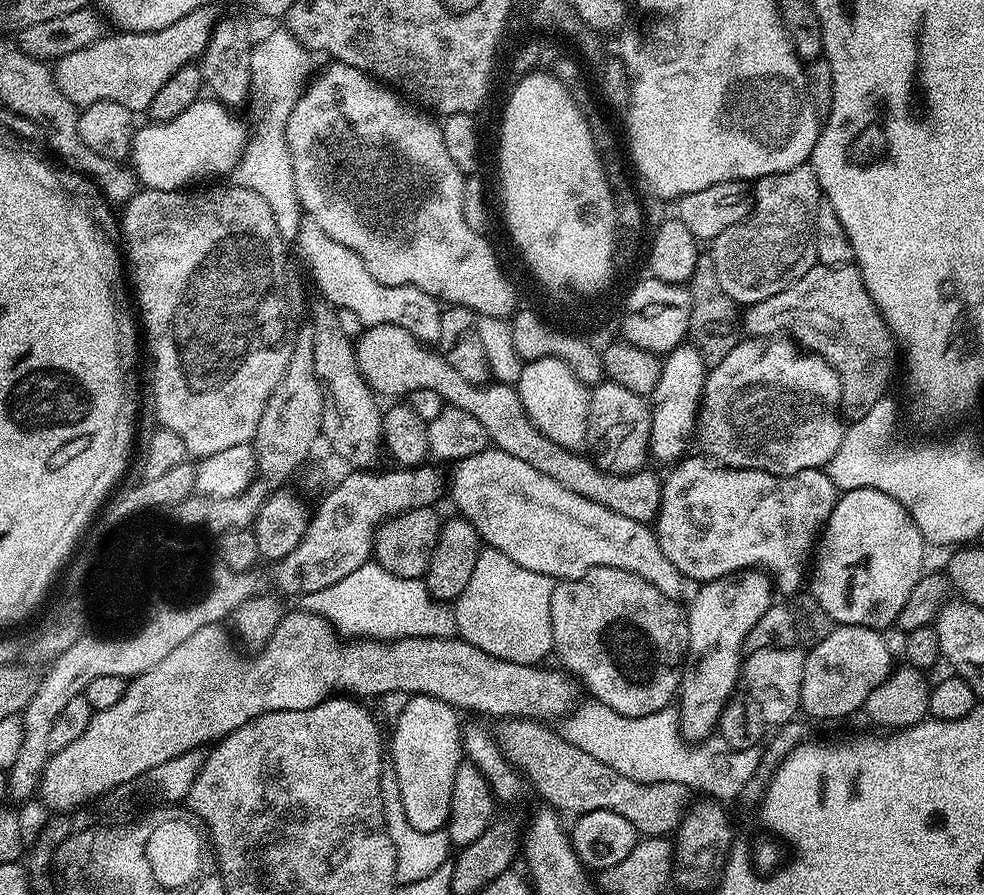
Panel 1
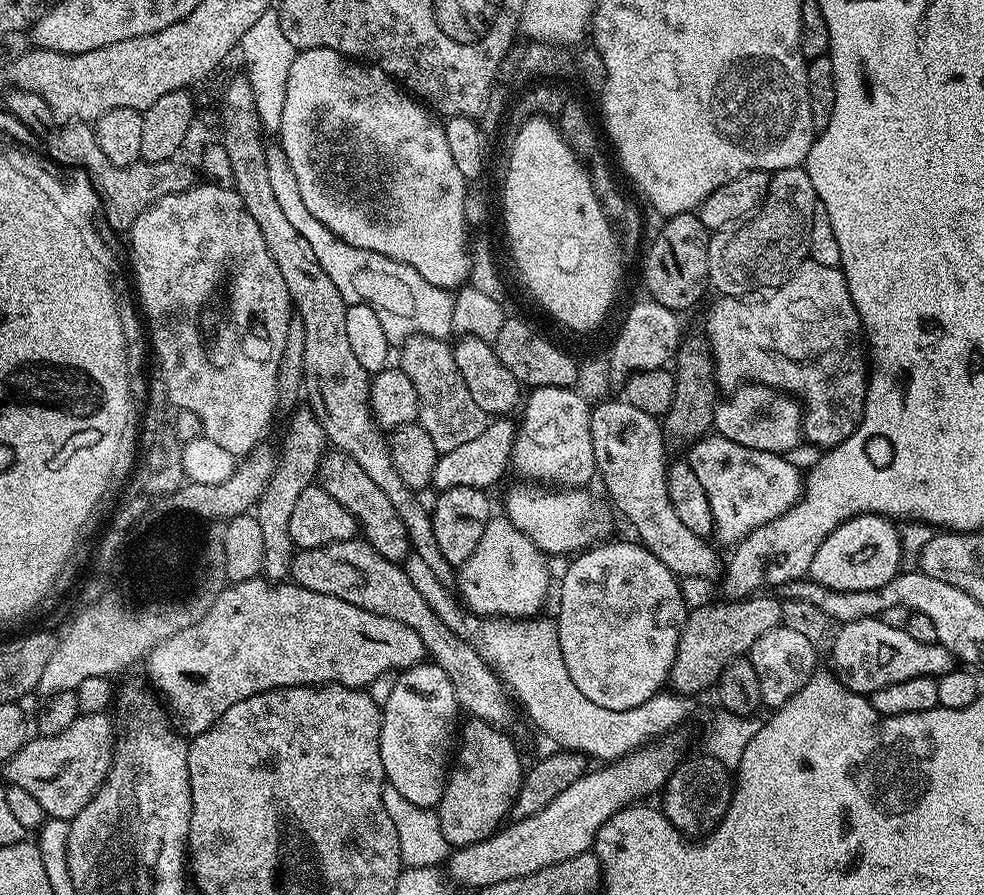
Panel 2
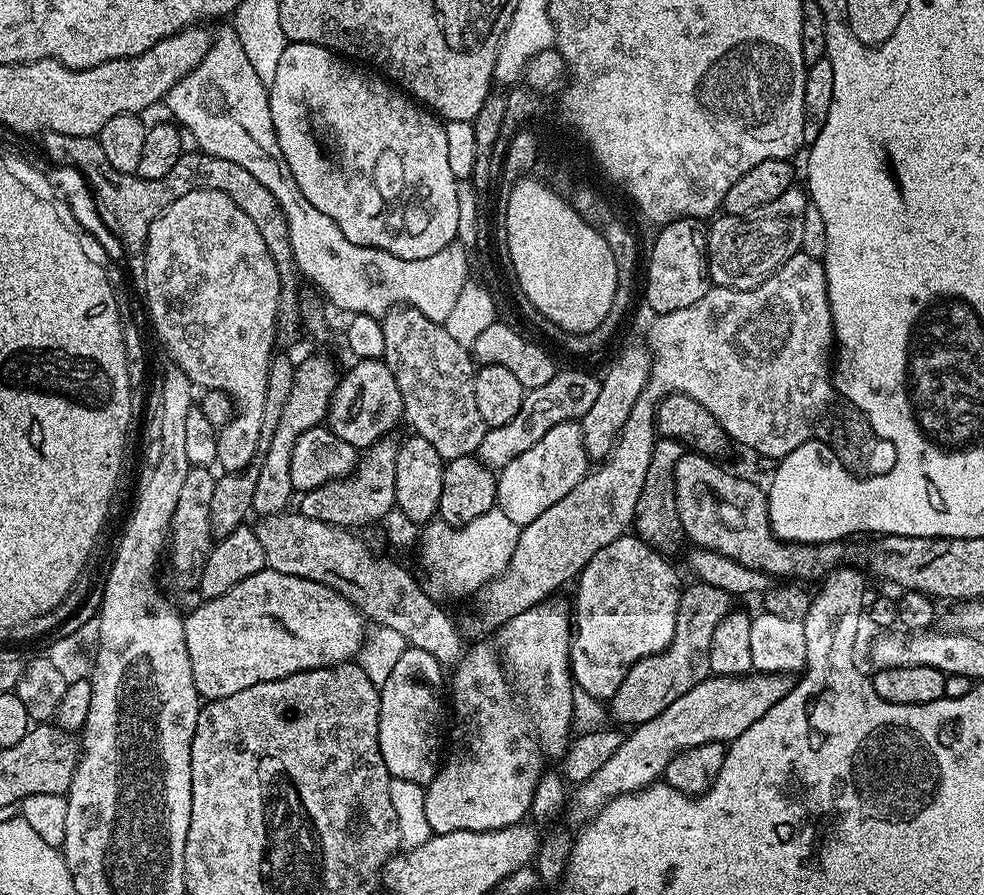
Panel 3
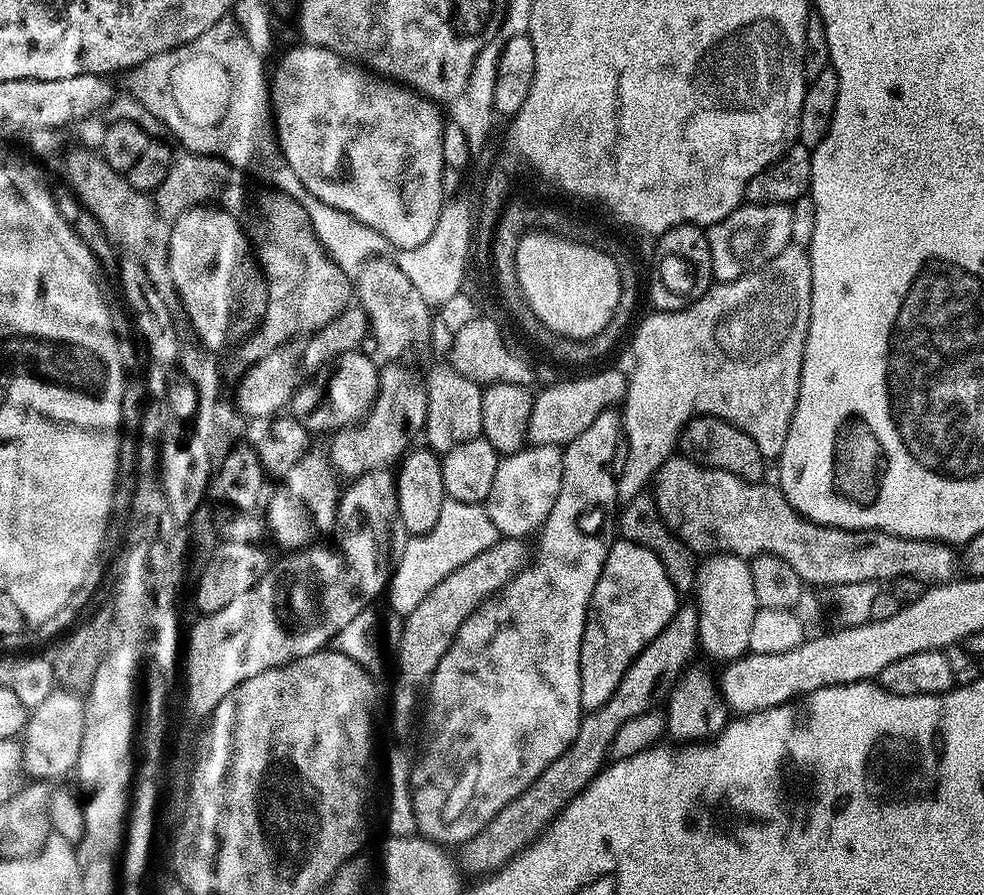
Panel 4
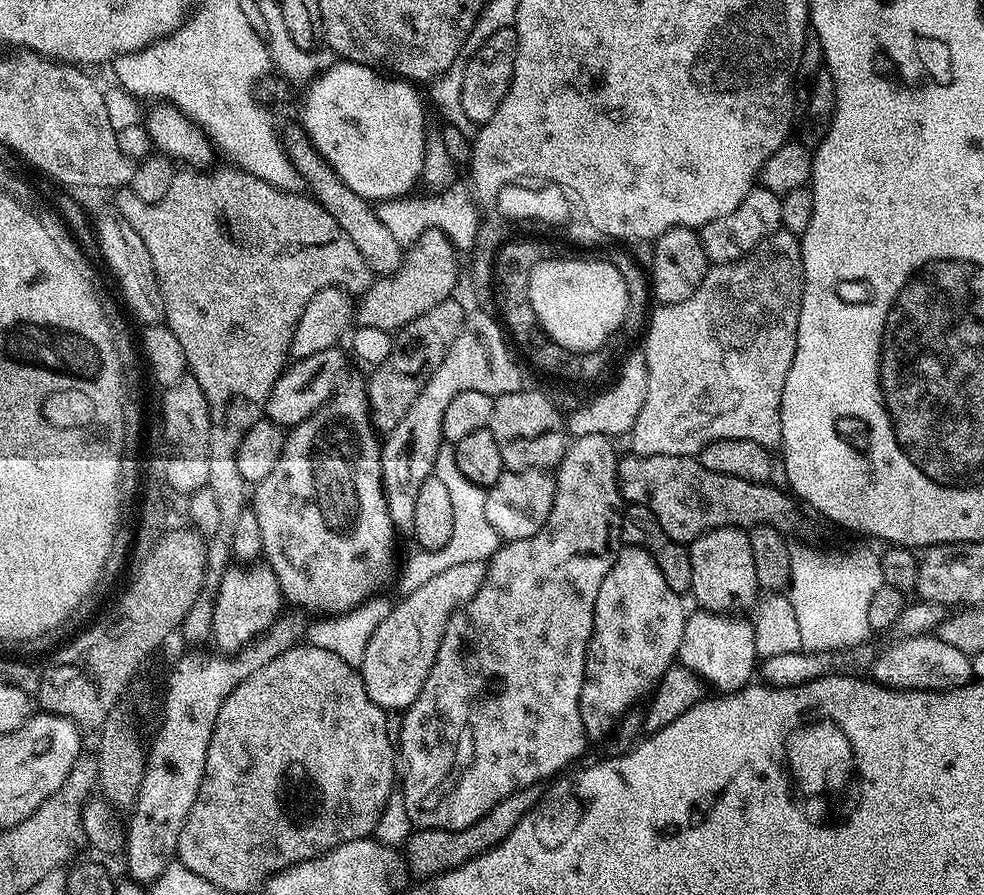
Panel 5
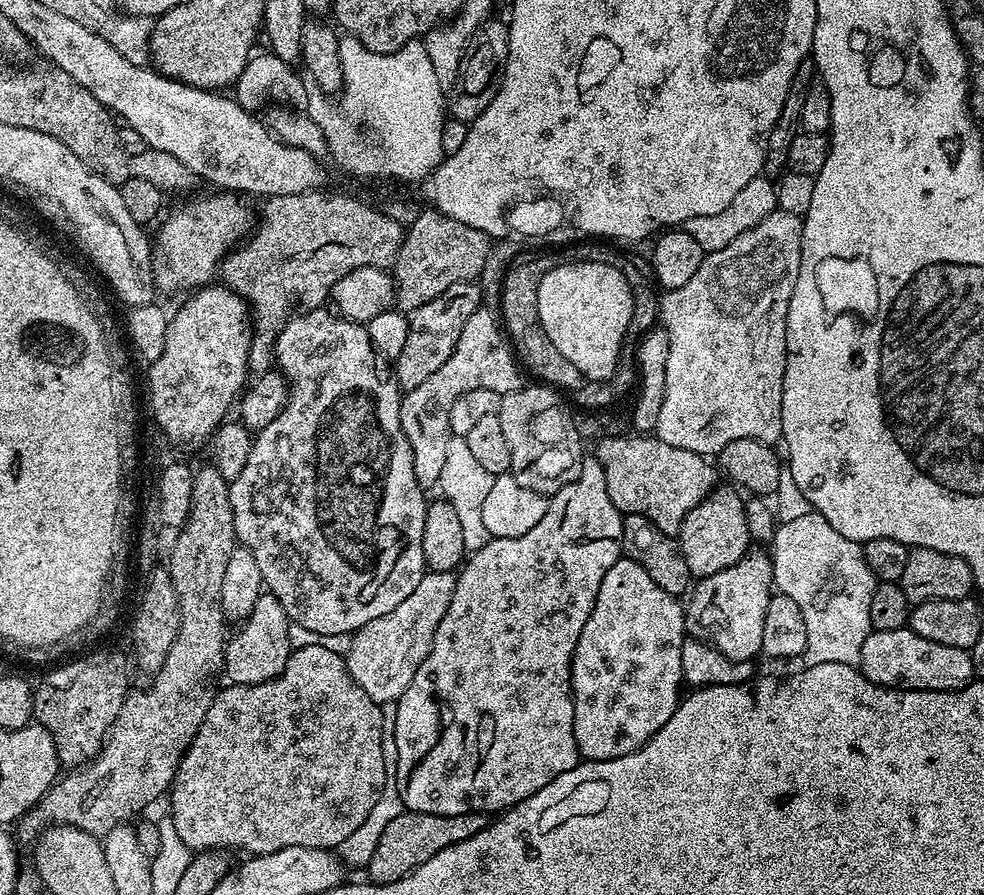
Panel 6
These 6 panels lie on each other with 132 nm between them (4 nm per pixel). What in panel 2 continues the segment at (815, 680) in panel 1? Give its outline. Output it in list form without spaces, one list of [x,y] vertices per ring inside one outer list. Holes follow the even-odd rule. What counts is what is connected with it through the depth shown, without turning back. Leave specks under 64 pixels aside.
[[[862,618],[860,621],[840,624],[831,637],[832,664],[834,675],[851,692],[870,694],[882,690],[882,686],[891,686],[893,682],[906,682],[906,678],[934,676],[939,678],[957,667],[958,661],[946,646],[927,644],[910,638],[904,628],[886,626],[878,618]]]

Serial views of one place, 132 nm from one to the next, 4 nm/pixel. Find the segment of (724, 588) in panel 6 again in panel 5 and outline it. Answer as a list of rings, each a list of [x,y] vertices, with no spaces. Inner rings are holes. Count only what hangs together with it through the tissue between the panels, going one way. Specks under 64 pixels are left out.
[[[696,610],[684,622],[682,642],[676,655],[678,663],[700,677],[705,685],[713,684],[720,694],[737,692],[753,683],[758,668],[758,657],[754,646],[754,630],[751,619],[739,620],[736,614],[721,614]]]

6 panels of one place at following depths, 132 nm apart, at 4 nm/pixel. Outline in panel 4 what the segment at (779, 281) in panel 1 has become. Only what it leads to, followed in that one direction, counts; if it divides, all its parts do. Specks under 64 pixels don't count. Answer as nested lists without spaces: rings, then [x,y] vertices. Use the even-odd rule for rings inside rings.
[[[745,202],[726,218],[722,218],[716,224],[707,225],[713,277],[720,282],[736,280],[778,258],[778,254],[782,254],[782,250],[786,250],[792,244],[791,214],[791,207],[787,204]]]

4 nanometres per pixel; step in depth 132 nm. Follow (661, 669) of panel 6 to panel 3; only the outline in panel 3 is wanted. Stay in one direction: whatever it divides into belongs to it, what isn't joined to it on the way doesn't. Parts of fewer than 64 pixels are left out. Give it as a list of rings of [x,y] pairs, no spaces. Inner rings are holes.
[[[625,534],[619,536],[614,542],[610,542],[610,546],[602,546],[602,550],[598,550],[598,554],[594,554],[594,558],[590,558],[590,562],[586,562],[586,566],[580,571],[580,575],[575,581],[576,608],[574,604],[574,627],[572,629],[572,649],[570,650],[572,679],[575,687],[581,688],[586,694],[592,695],[601,702],[611,701],[613,694],[618,690],[618,686],[622,686],[622,680],[626,678],[630,666],[634,666],[634,662],[638,662],[644,656],[653,656],[655,652],[662,651],[667,644],[672,643],[672,639],[674,638],[674,622],[678,614],[678,602],[680,601],[682,583],[680,584],[679,578],[676,577],[675,570],[664,560],[667,559],[661,553],[655,552],[639,536]]]

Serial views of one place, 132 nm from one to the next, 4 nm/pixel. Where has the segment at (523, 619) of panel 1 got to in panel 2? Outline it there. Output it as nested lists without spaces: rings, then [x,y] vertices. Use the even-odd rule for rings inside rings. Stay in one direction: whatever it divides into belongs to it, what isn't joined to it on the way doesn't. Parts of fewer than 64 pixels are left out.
[[[493,518],[482,534],[482,542],[459,569],[459,595],[468,611],[485,618],[532,618],[548,596],[548,564],[528,536],[507,518]]]

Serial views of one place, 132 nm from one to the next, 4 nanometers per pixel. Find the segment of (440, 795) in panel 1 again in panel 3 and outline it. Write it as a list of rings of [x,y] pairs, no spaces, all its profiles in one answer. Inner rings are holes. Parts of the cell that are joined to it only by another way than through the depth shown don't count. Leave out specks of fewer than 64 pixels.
[[[411,646],[402,654],[402,658],[398,658],[394,670],[390,674],[390,678],[386,678],[386,682],[379,685],[380,690],[380,709],[378,710],[378,742],[382,750],[382,758],[386,762],[386,770],[392,776],[393,780],[405,780],[406,782],[416,782],[427,786],[430,781],[436,777],[436,769],[442,763],[442,752],[440,756],[440,735],[444,732],[444,708],[446,712],[446,672],[438,662],[438,658],[434,658],[434,654],[426,654],[426,650],[418,650]]]

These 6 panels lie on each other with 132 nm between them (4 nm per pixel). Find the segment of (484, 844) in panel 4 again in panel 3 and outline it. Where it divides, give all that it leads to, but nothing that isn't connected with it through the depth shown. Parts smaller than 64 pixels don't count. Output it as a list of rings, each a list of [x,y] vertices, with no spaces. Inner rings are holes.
[[[692,582],[680,594],[678,614],[674,622],[674,638],[662,651],[653,656],[644,656],[626,674],[622,686],[613,694],[610,701],[610,716],[620,724],[638,725],[658,718],[666,706],[671,706],[677,698],[682,698],[686,690],[694,690],[698,682],[710,675],[710,642],[714,639],[714,630],[733,611],[734,598],[718,586]]]

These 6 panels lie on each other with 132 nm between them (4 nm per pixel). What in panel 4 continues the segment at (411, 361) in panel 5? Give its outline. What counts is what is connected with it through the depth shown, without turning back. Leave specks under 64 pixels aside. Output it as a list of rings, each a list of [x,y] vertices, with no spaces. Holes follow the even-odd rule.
[[[403,363],[385,364],[388,365],[380,368],[376,401],[366,419],[353,424],[351,428],[341,428],[331,437],[330,459],[332,467],[341,477],[357,478],[367,472],[391,469],[413,447],[412,439],[419,437],[424,431],[428,391],[424,389],[421,377],[416,377],[410,369],[403,368],[400,365]]]

